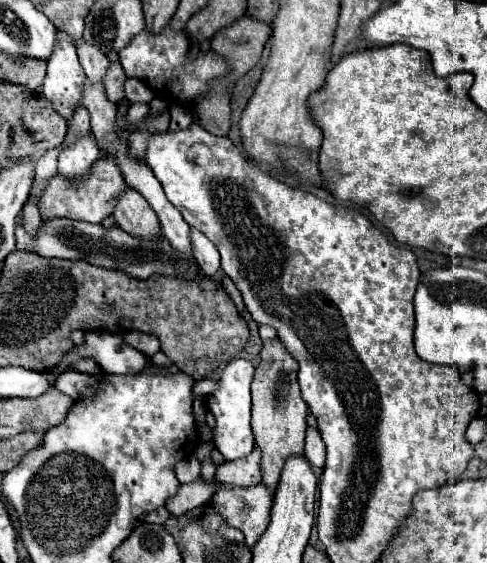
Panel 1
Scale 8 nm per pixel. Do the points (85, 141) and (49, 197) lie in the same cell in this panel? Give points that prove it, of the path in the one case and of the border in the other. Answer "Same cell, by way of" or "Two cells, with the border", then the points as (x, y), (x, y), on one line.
Two cells, with the border (57, 171), (70, 182), (80, 183), (81, 179), (92, 169), (92, 164), (95, 164), (101, 158), (102, 153)

